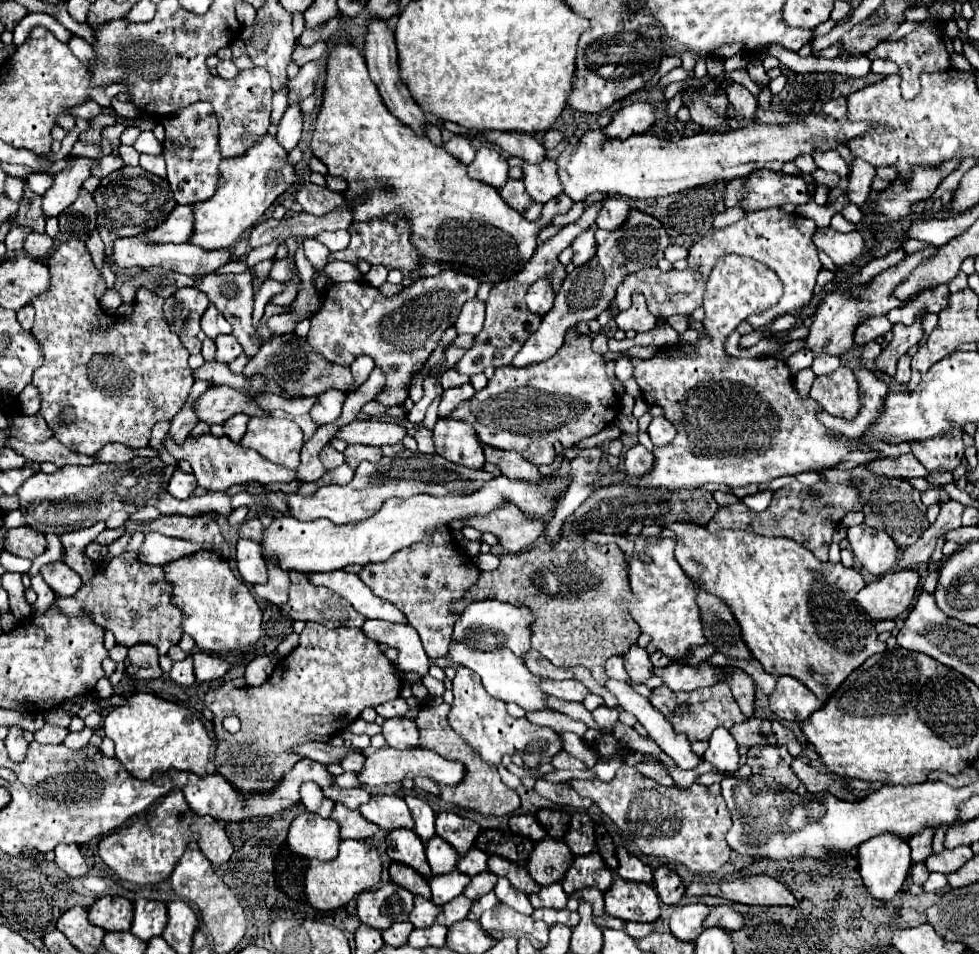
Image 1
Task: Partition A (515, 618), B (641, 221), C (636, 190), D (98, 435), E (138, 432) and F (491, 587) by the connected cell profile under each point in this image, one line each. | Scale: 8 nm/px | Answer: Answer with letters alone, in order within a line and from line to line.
A
B
C
D E
F

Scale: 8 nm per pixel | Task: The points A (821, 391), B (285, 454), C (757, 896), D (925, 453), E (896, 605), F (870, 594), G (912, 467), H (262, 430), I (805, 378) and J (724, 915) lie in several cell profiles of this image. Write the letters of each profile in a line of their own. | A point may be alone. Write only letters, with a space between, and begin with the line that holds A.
A
B H
C
D
E F
G
I
J

